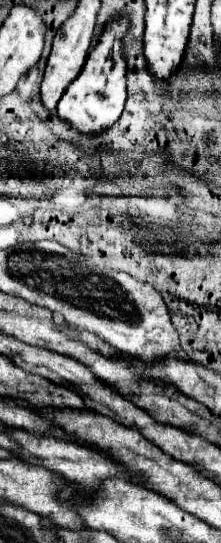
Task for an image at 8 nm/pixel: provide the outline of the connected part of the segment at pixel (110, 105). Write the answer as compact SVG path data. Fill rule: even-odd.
M114 18L102 32L100 40L88 54L88 64L84 64L80 76L68 86L62 100L58 102L58 118L68 124L68 128L92 138L102 136L112 128L122 112L126 102L126 60L124 60L124 36L128 30L126 18Z

